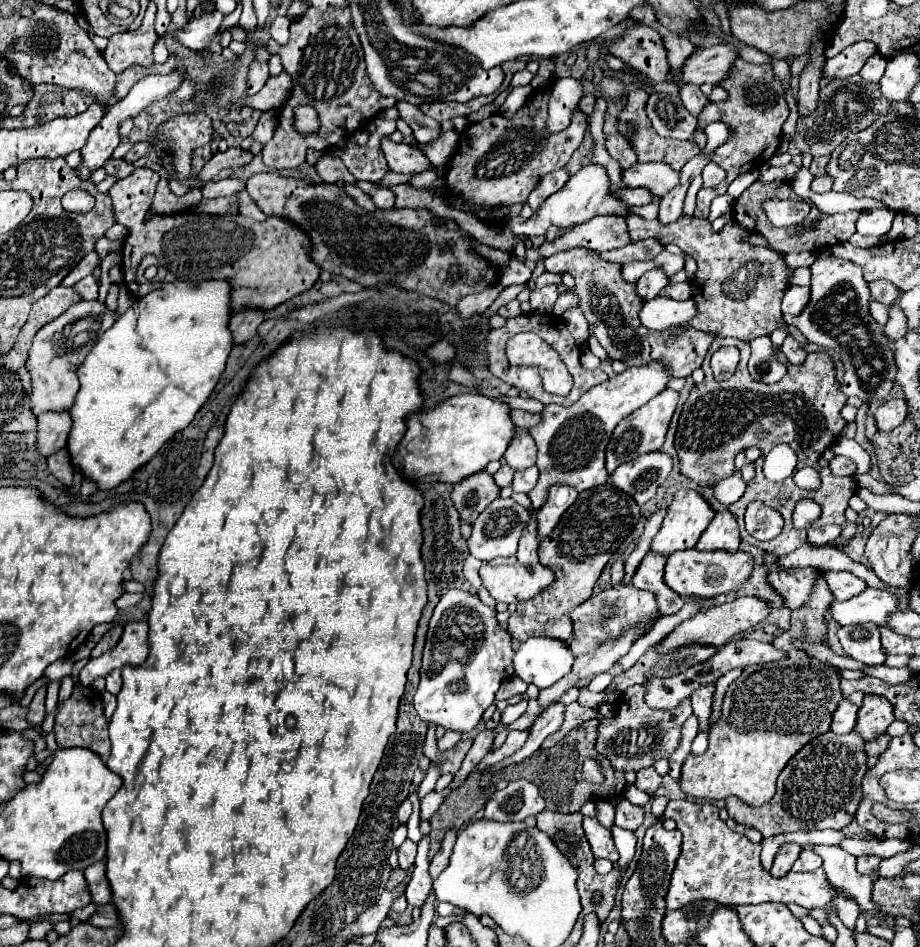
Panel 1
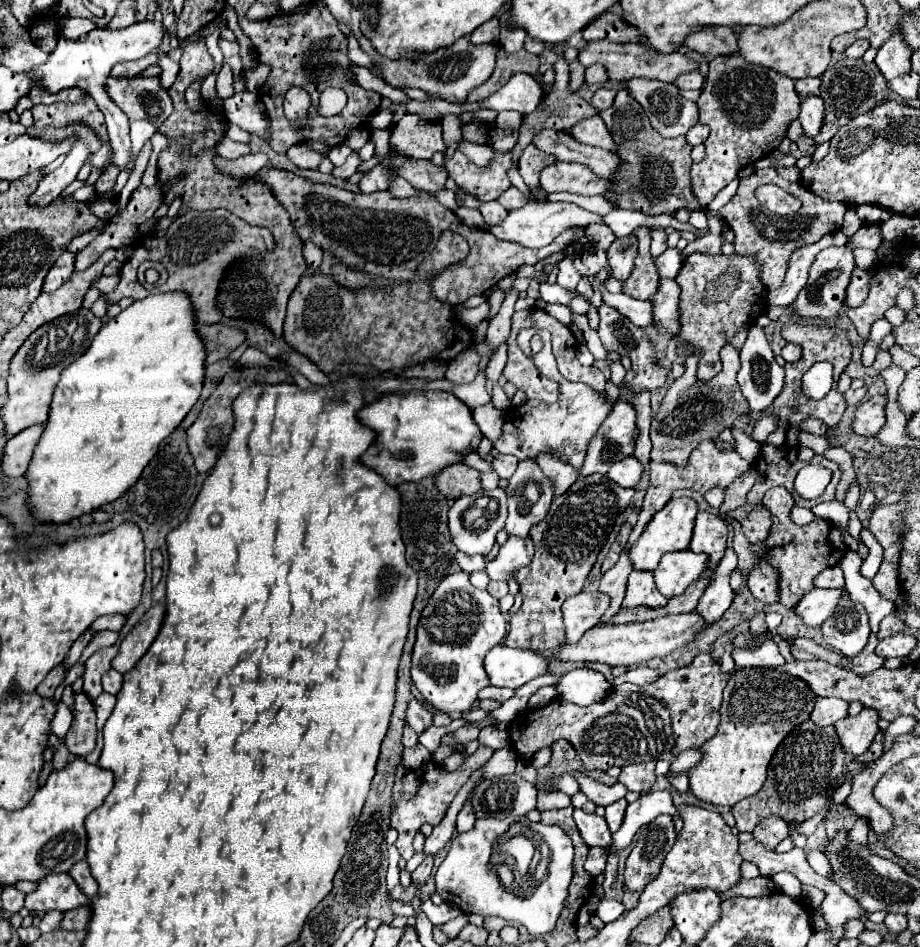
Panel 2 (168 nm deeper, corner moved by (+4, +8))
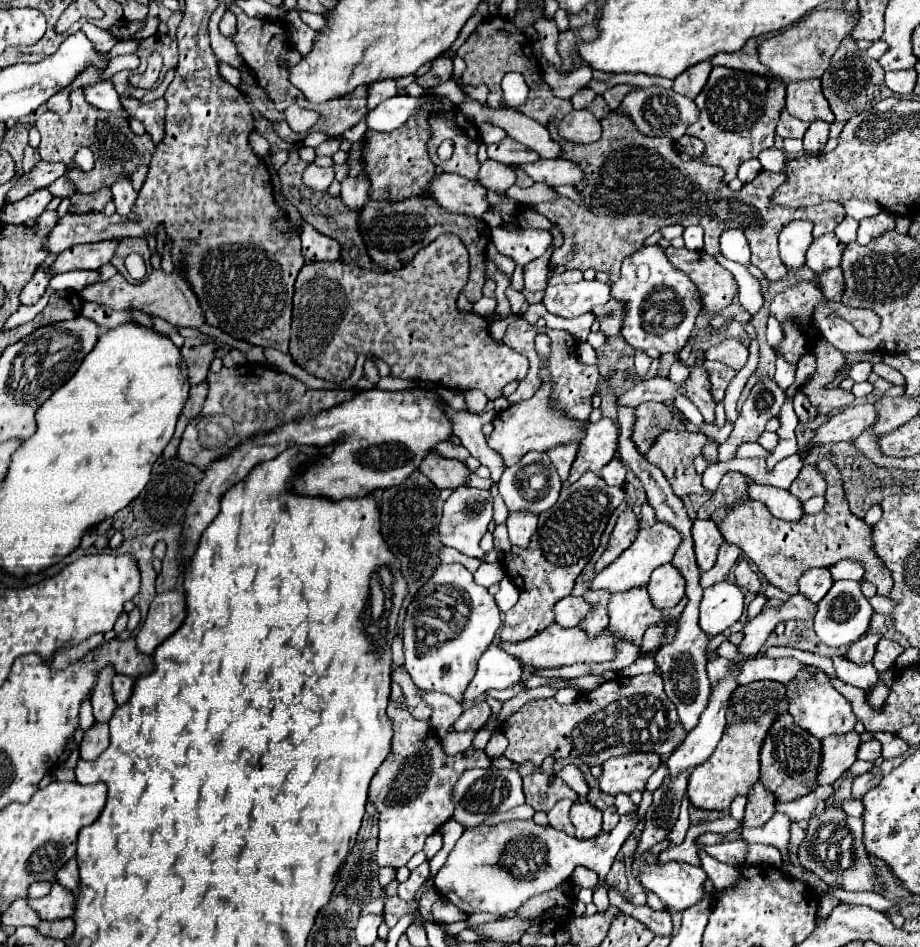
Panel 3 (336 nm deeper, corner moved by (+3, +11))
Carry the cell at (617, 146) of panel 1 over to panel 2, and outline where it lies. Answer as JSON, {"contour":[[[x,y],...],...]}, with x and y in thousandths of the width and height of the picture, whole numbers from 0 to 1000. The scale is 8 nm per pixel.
{"contour":[[[651,122],[645,125],[636,125],[632,129],[627,129],[621,135],[621,144],[632,150],[632,152],[640,152],[640,154],[651,154],[658,158],[671,158],[671,152],[666,152],[666,146],[662,144],[662,137],[658,135],[655,127]]]}

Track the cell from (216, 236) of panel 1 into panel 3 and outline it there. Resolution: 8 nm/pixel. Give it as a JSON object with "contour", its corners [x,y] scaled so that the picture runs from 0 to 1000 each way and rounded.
{"contour":[[[191,282],[187,288],[180,288],[178,284],[167,284],[165,290],[157,299],[150,299],[150,301],[139,299],[133,293],[133,288],[126,288],[117,297],[96,301],[89,307],[89,314],[93,318],[104,318],[104,320],[120,324],[120,326],[126,326],[126,328],[133,328],[137,324],[148,324],[161,333],[170,333],[170,335],[180,337],[189,345],[213,345],[213,347],[217,347],[224,341],[220,324],[215,322],[215,314],[211,314],[211,307],[207,305],[207,299],[202,299],[196,282]]]}

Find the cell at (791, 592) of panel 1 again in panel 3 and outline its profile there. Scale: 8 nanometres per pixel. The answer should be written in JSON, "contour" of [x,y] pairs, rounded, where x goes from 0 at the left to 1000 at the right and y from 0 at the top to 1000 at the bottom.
{"contour":[[[804,592],[804,595],[800,597],[798,605],[800,605],[800,616],[802,616],[802,620],[809,620],[809,622],[813,622],[813,624],[817,624],[817,626],[826,626],[826,622],[828,622],[826,607],[815,601],[813,592]]]}

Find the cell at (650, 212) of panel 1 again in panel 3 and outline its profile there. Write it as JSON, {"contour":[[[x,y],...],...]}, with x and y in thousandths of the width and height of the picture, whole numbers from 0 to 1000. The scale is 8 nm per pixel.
{"contour":[[[580,193],[580,195],[574,197],[574,200],[567,200],[567,197],[563,197],[563,195],[557,195],[557,197],[552,200],[552,206],[559,208],[565,216],[583,216],[583,214],[604,212],[604,210],[609,208],[600,197],[596,197],[596,195],[591,195],[591,193]]]}

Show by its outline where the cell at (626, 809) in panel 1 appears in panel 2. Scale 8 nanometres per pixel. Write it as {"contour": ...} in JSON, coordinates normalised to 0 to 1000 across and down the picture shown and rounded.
{"contour":[[[679,843],[666,847],[666,849],[662,849],[658,853],[658,866],[660,866],[664,879],[671,879],[671,874],[675,872],[675,866],[679,862],[679,853],[682,853],[682,845]]]}

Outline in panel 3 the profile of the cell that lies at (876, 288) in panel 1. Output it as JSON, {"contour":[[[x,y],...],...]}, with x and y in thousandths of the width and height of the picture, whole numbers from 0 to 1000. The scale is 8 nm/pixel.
{"contour":[[[902,284],[898,288],[891,290],[891,305],[898,312],[898,316],[909,318],[911,314],[915,314],[915,284]]]}

